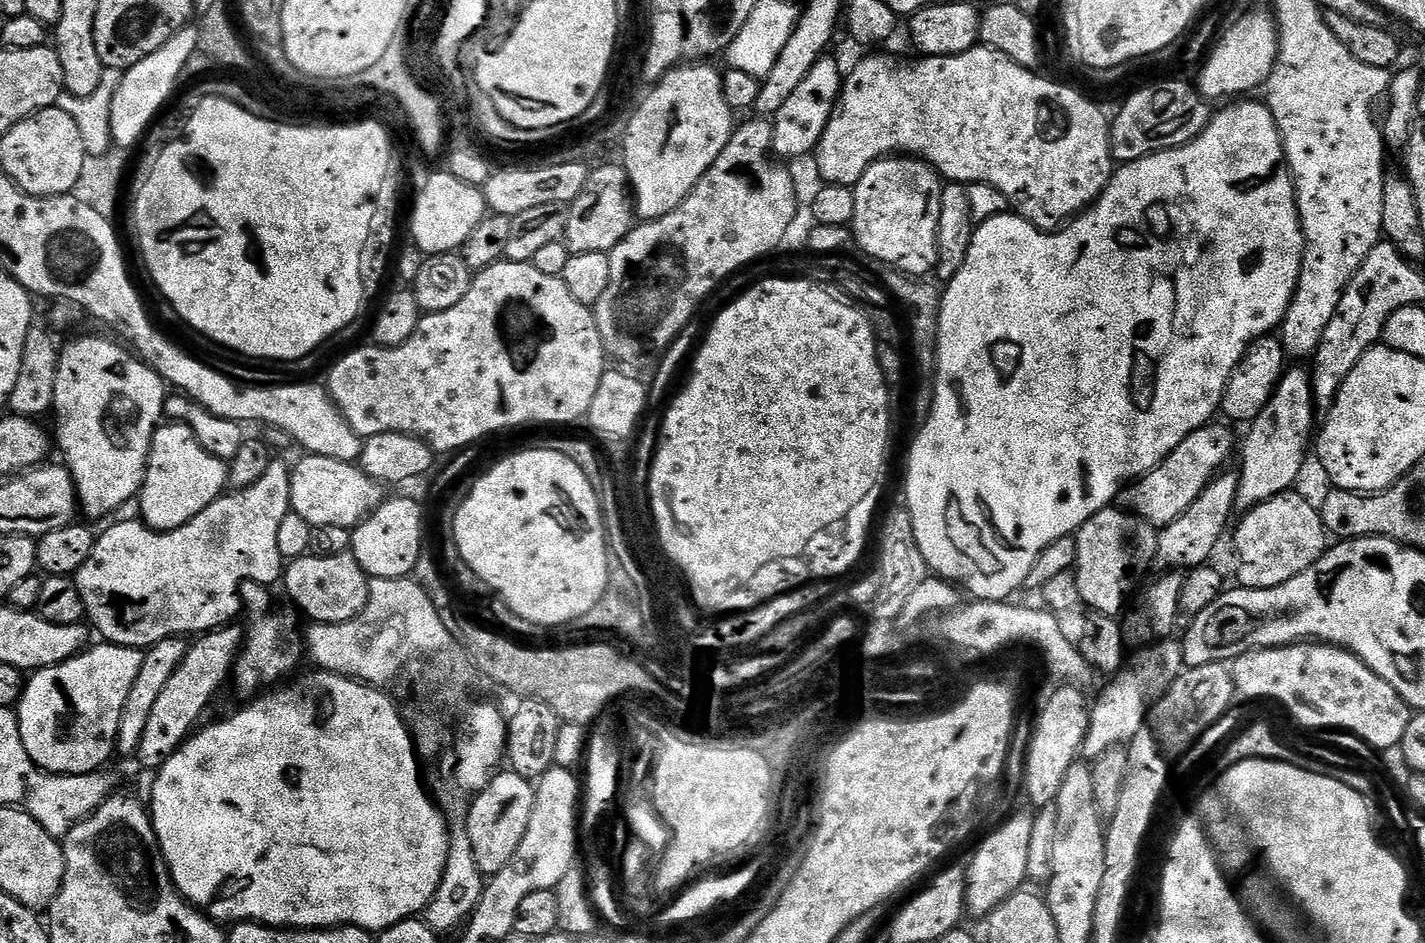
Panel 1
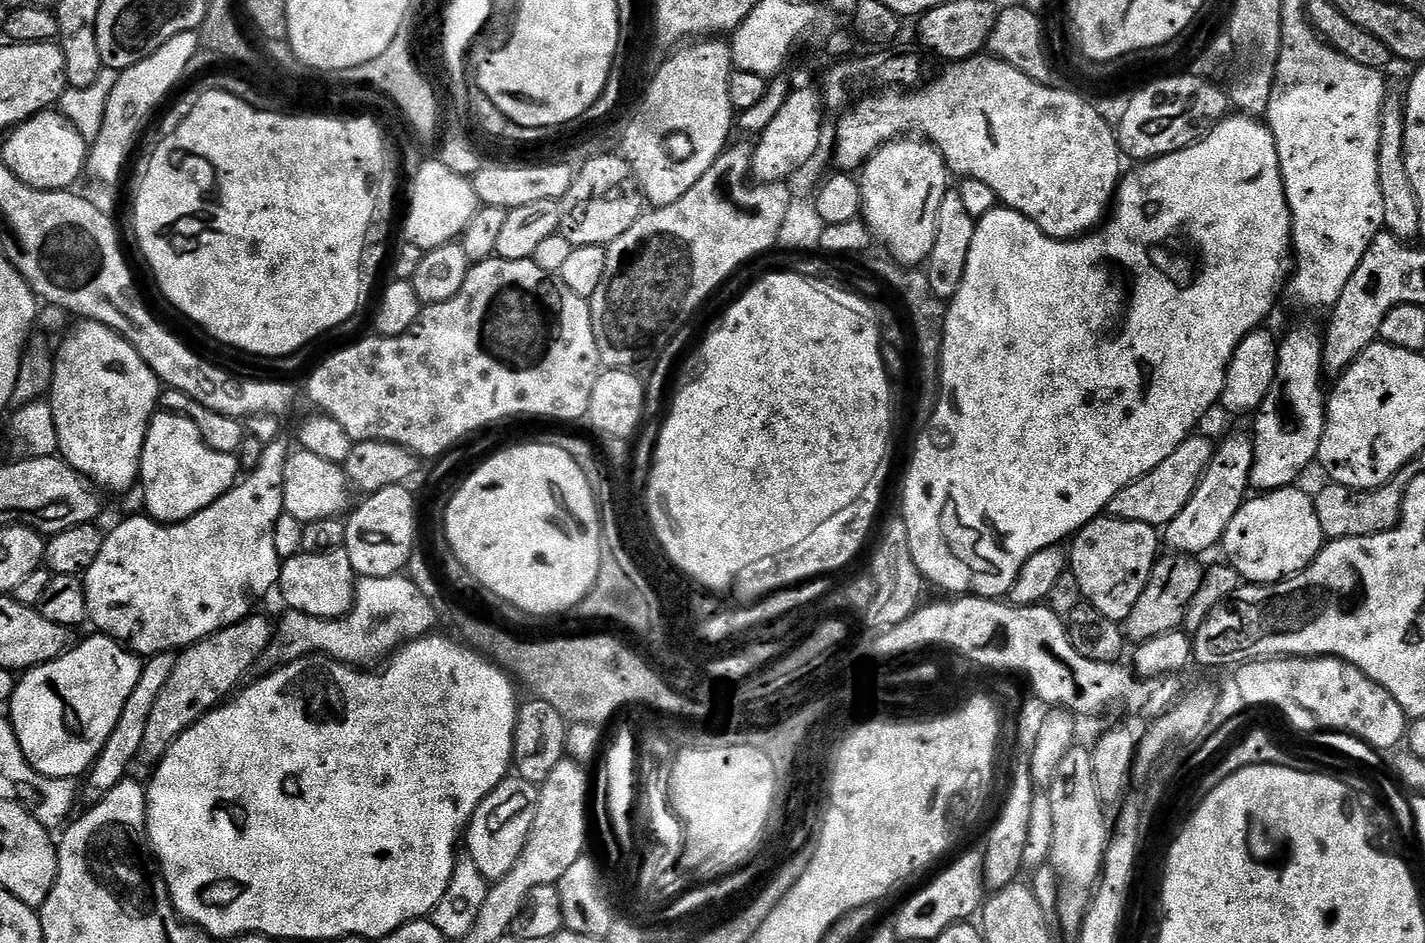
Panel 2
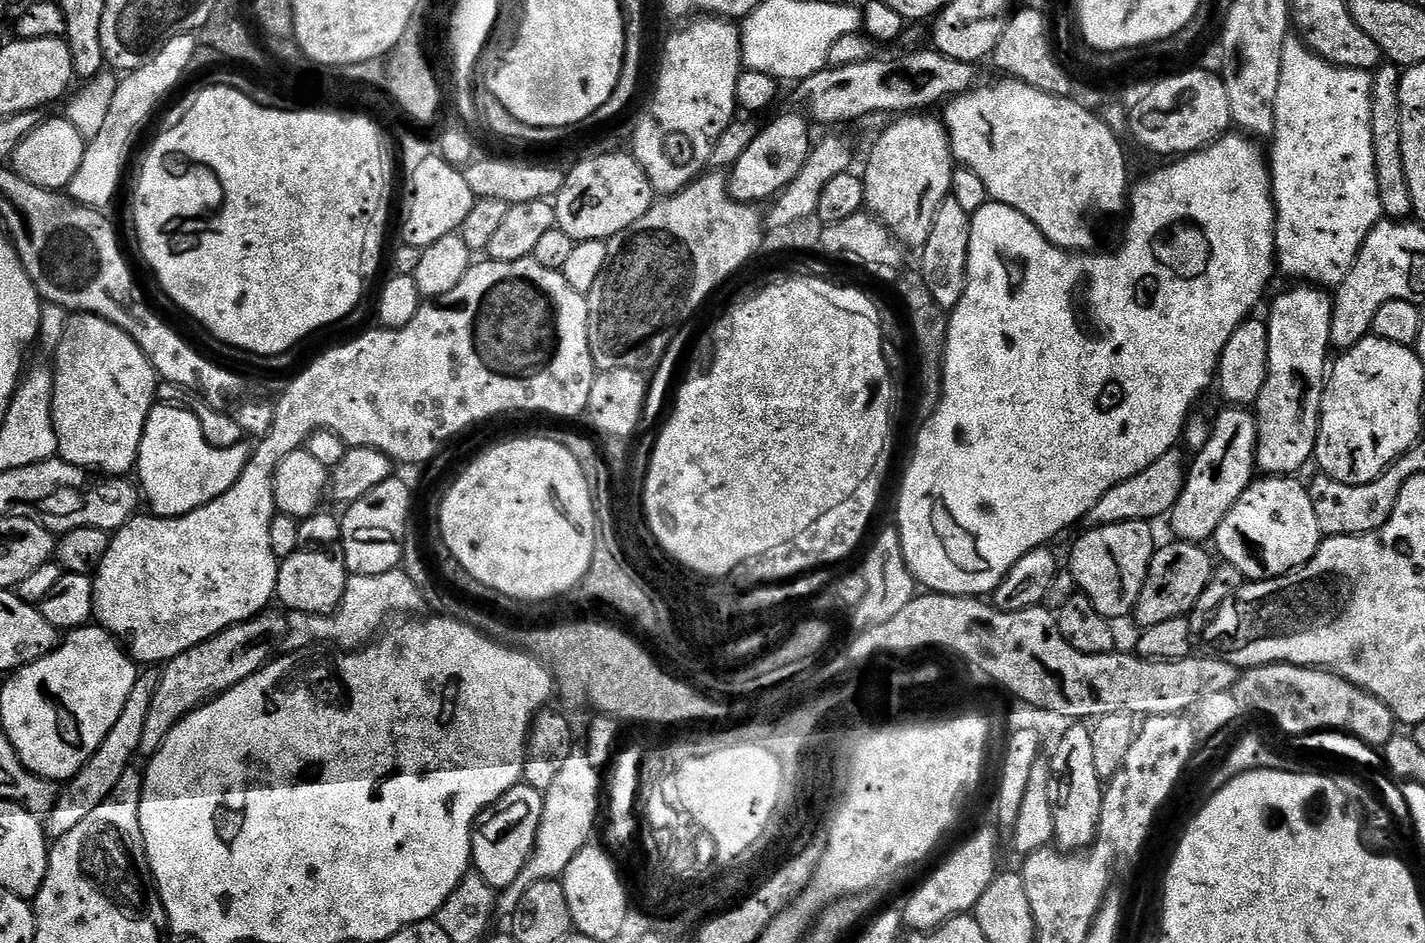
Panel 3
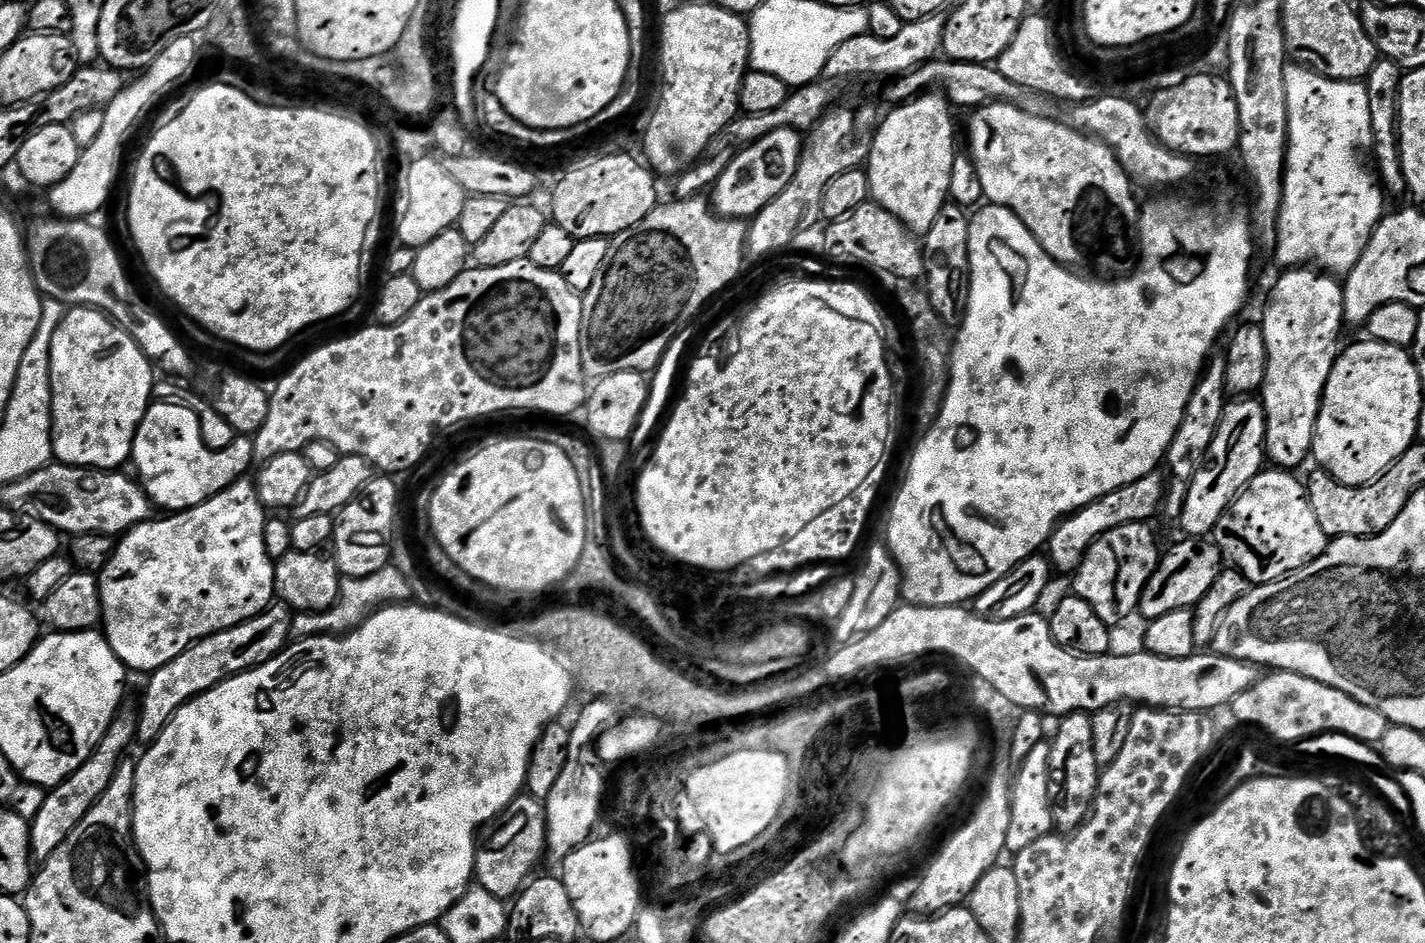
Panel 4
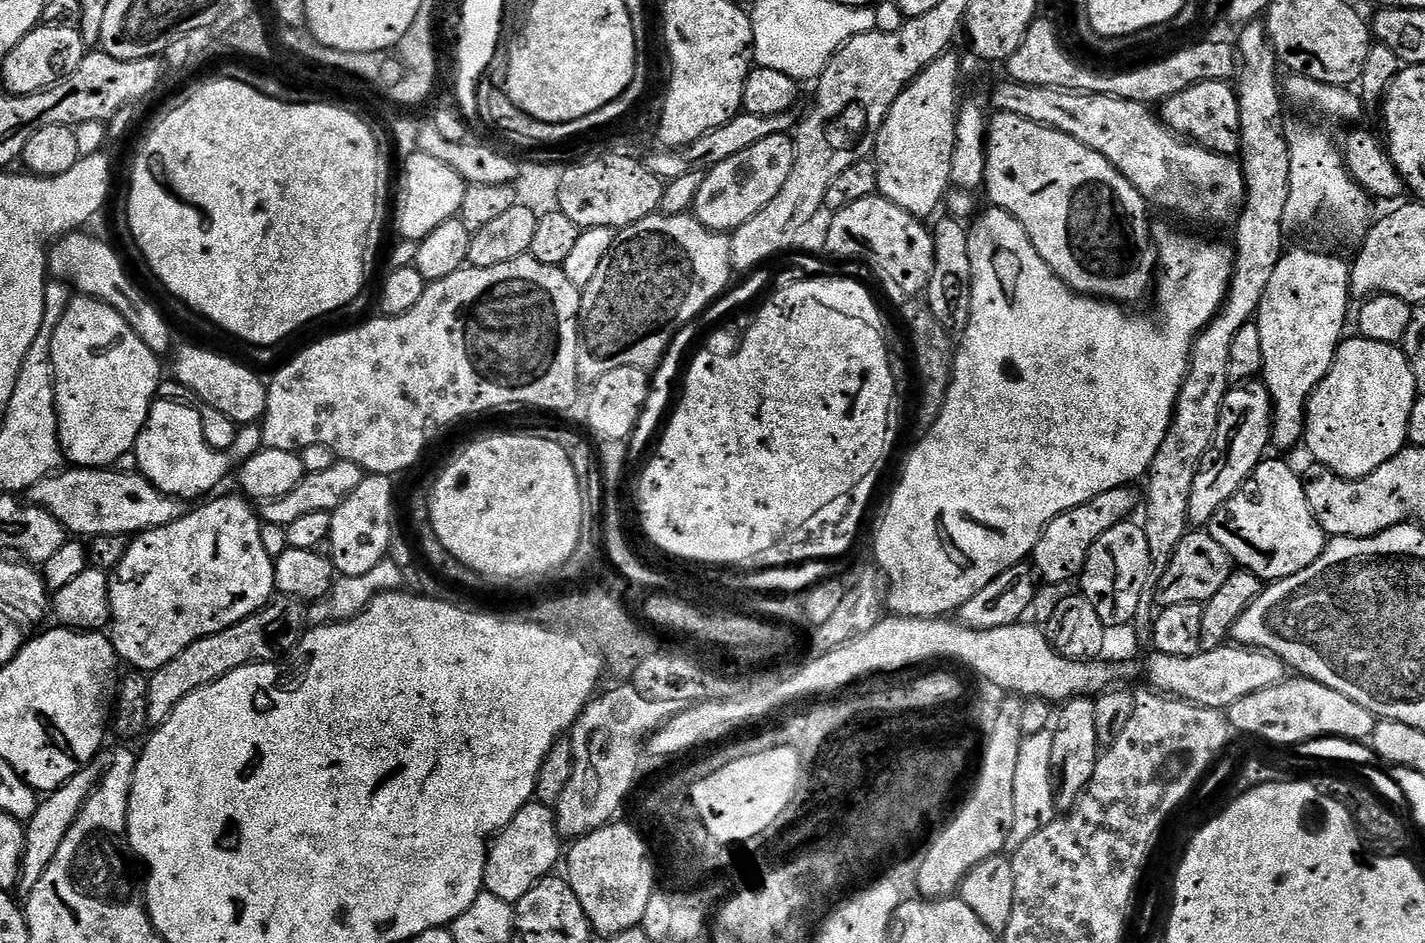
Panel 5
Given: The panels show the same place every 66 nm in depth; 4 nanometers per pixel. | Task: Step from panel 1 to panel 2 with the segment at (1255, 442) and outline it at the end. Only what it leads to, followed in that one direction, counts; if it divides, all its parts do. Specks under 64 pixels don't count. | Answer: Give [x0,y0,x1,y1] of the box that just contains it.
[1251,328,1326,493]

